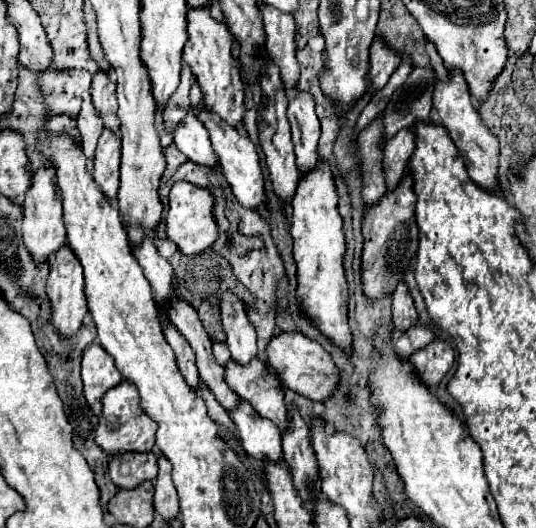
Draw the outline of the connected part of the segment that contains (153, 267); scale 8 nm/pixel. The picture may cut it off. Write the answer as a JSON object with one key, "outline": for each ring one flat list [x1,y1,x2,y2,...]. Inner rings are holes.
{"outline":[[146,238,140,246,132,248,136,260,140,262,140,266,144,268,146,278,150,280,150,286,154,290,154,298,160,304,166,296,172,294,172,266,166,258,162,258,156,250,156,244,152,238]]}

